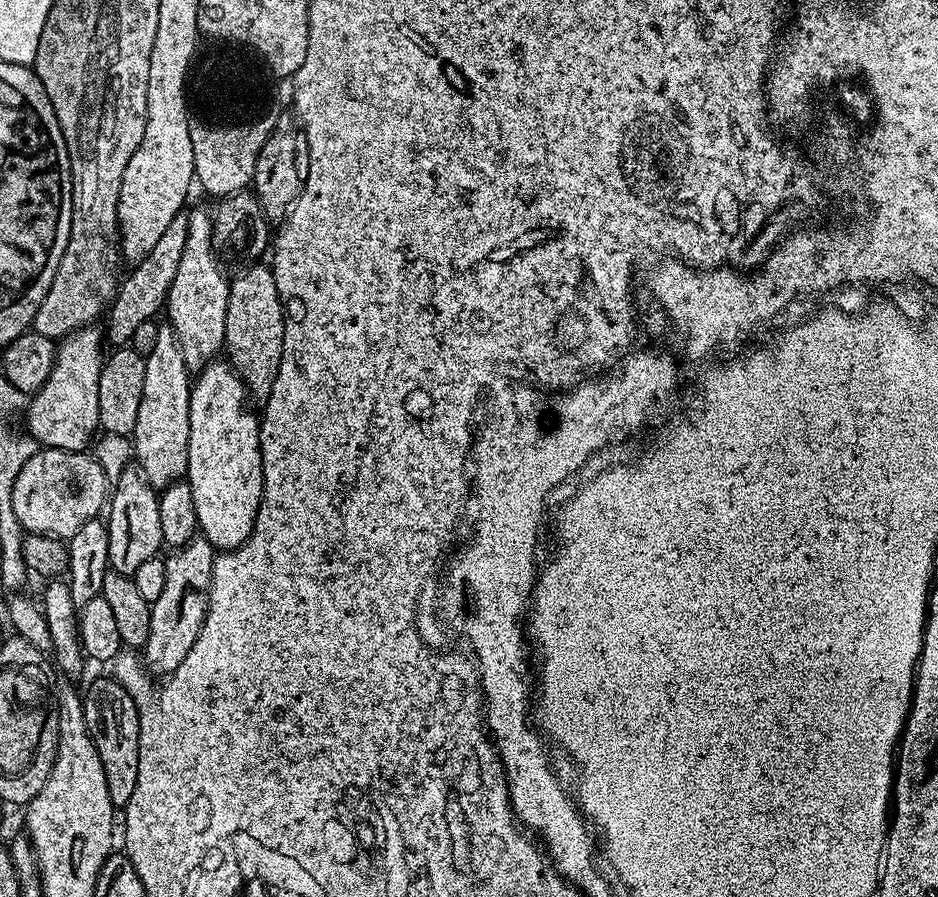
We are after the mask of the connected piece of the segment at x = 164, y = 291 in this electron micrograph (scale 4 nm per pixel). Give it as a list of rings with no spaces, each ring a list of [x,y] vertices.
[[[182,211],[166,226],[166,234],[158,238],[158,242],[135,265],[132,273],[125,275],[121,279],[120,287],[110,307],[106,312],[106,321],[108,320],[108,332],[106,328],[106,340],[112,346],[131,345],[134,338],[134,329],[147,320],[153,319],[156,311],[165,307],[168,291],[174,282],[174,276],[178,274],[178,266],[182,259],[182,249],[186,247],[186,230],[188,229],[188,212]]]

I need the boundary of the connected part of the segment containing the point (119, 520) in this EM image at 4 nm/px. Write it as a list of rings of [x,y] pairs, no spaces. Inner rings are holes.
[[[129,466],[114,481],[110,492],[110,507],[106,512],[108,525],[108,562],[111,571],[133,576],[151,556],[157,555],[164,544],[161,519],[159,517],[157,491],[150,487],[139,467]]]

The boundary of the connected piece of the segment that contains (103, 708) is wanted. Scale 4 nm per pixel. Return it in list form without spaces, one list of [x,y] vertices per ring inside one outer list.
[[[115,678],[96,680],[83,693],[86,730],[98,750],[98,758],[104,760],[106,790],[110,794],[113,809],[123,810],[134,798],[134,786],[138,786],[136,759],[140,753],[140,715],[134,706],[134,698]]]

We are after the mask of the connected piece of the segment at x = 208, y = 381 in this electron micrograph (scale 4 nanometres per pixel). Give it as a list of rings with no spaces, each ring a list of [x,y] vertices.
[[[207,364],[191,385],[186,481],[193,491],[198,528],[203,539],[212,543],[213,549],[240,548],[252,537],[256,515],[265,494],[260,420],[257,413],[255,416],[248,409],[245,386],[231,364]]]

